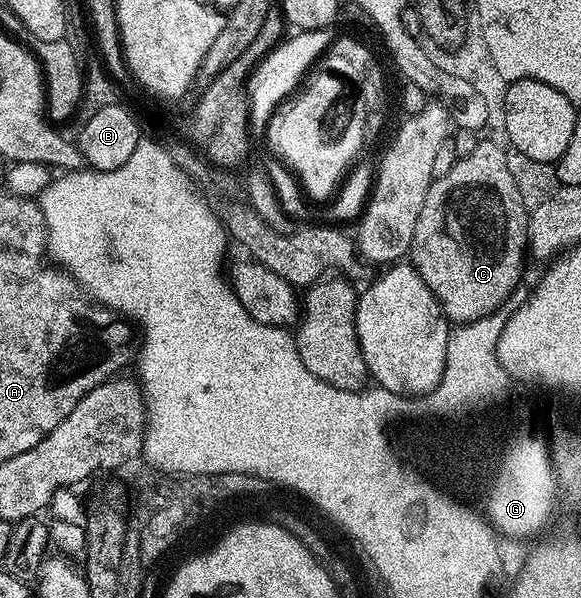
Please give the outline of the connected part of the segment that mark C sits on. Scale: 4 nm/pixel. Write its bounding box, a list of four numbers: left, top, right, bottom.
[409,138,529,325]

